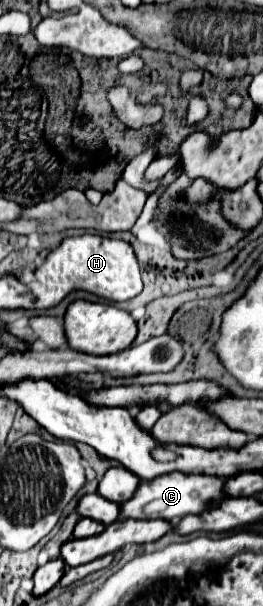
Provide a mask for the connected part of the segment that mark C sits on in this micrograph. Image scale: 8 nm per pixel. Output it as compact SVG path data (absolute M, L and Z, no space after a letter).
M172 472L150 482L140 482L136 494L120 506L120 512L124 518L162 518L176 524L180 518L184 518L184 514L200 514L200 510L208 510L208 506L220 498L226 498L224 478Z

